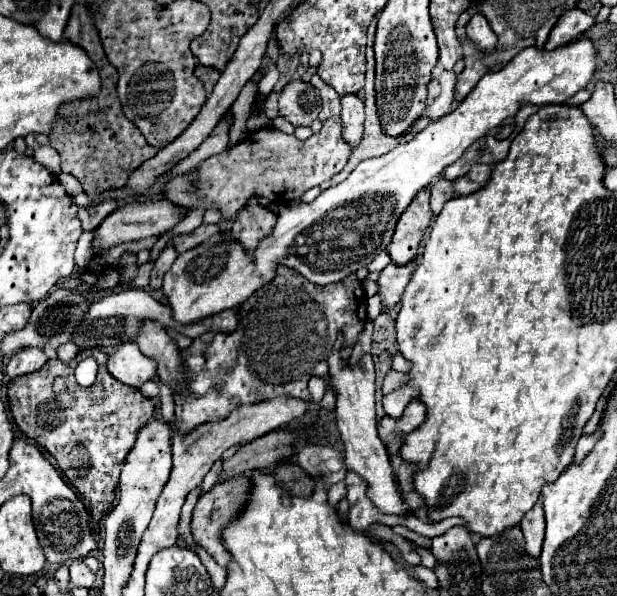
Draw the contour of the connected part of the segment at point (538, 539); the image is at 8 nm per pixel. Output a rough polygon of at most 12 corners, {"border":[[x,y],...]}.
{"border":[[540,502],[522,518],[528,556],[538,558],[544,540]]}

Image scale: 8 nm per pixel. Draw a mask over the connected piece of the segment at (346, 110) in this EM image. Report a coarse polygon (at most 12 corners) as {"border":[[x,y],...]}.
{"border":[[358,94],[340,96],[342,134],[356,146],[364,130],[364,102]]}

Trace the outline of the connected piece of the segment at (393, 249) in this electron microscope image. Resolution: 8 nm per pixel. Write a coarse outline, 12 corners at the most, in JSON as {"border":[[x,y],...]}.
{"border":[[428,188],[400,216],[388,254],[396,266],[418,256],[432,222]]}

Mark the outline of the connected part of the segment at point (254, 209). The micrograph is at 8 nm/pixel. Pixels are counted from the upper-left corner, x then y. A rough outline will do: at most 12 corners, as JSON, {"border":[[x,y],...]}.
{"border":[[250,198],[230,236],[254,252],[274,230],[276,214]]}

